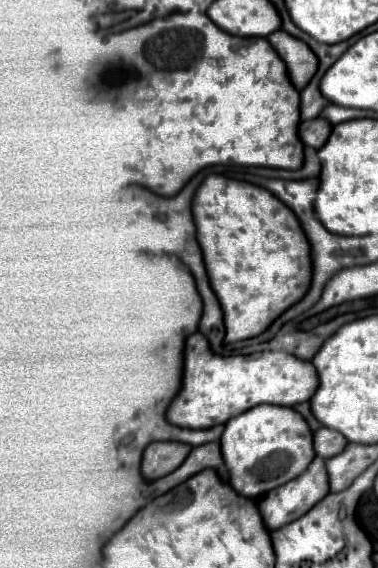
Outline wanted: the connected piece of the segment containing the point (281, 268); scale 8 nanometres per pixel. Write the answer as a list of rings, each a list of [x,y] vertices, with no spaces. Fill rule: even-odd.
[[[211,174],[195,194],[193,218],[197,224],[197,238],[203,248],[205,268],[225,314],[225,342],[247,340],[263,334],[287,308],[297,304],[303,294],[307,294],[313,278],[311,246],[295,212],[269,190],[249,182],[225,178],[221,174]]]

